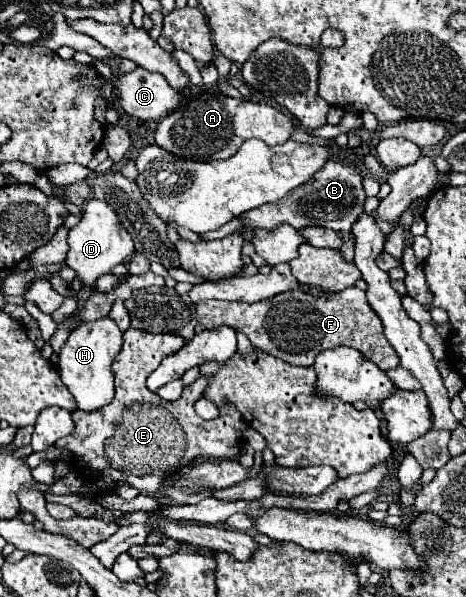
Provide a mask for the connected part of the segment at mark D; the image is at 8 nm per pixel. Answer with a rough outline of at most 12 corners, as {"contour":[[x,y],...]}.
{"contour":[[84,204],[66,264],[86,286],[126,262],[134,242],[116,210]]}

